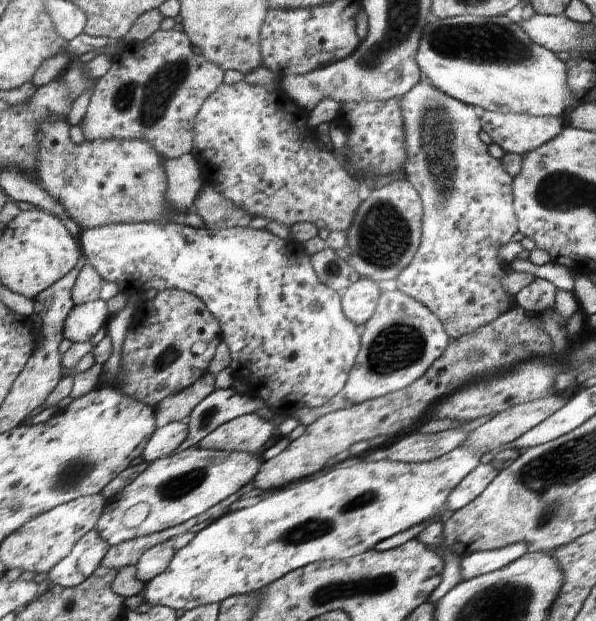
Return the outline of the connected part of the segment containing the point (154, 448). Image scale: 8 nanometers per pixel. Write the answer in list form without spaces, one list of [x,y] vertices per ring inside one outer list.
[[[173,421],[169,425],[157,428],[157,432],[146,445],[143,460],[153,462],[177,452],[181,449],[182,442],[189,436],[190,428],[187,421]]]

